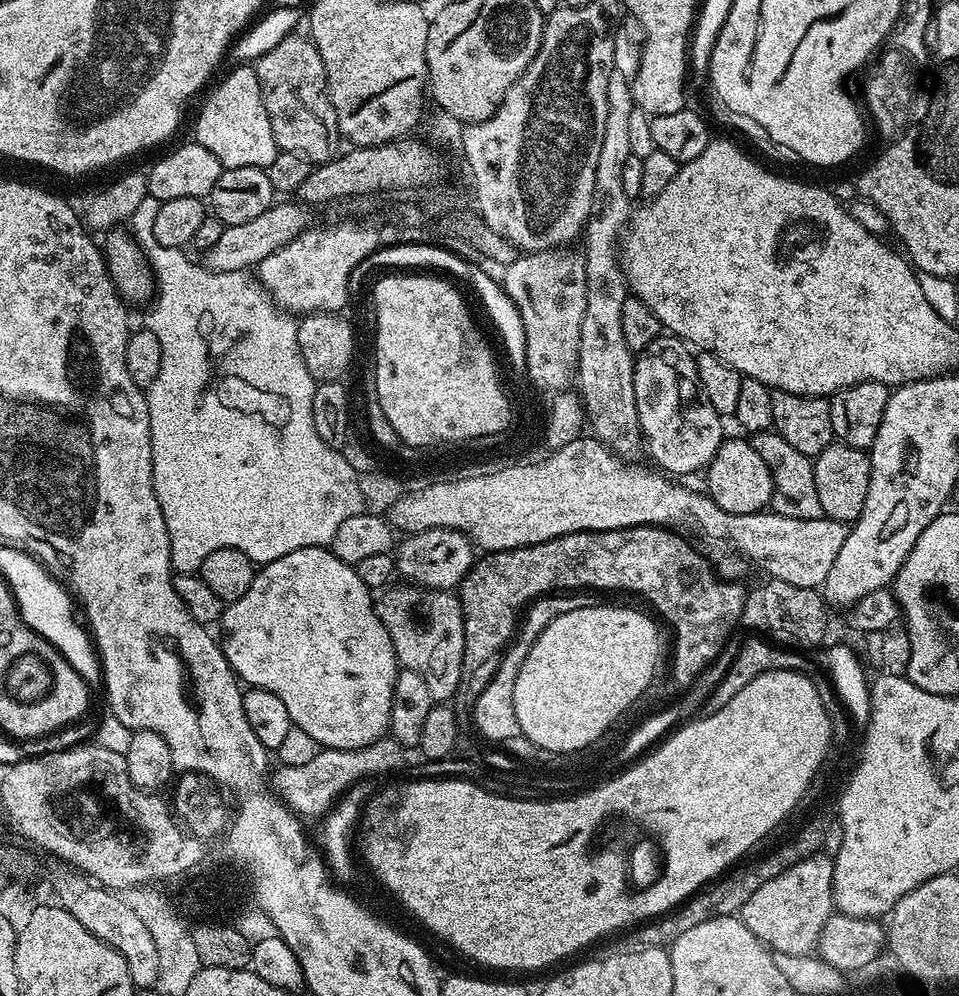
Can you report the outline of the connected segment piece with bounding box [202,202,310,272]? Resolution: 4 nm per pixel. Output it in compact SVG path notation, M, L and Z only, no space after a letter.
M299 202L293 204L273 203L258 218L251 222L241 222L239 226L226 226L214 246L203 253L202 260L211 272L248 272L253 266L259 266L262 258L270 258L274 250L282 250L298 234L302 234L310 226L309 209Z

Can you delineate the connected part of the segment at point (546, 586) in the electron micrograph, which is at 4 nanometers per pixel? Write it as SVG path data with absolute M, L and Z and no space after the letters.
M643 524L637 528L619 528L618 530L606 530L605 532L575 532L559 536L553 540L547 540L541 544L531 544L529 548L511 548L505 552L489 552L481 555L473 563L471 570L466 574L466 578L460 584L458 595L462 614L464 615L464 653L462 654L462 677L470 678L476 676L488 663L491 665L508 647L513 639L514 633L522 619L522 613L528 605L534 600L539 600L542 596L559 593L561 590L596 590L592 588L613 588L616 592L637 592L640 596L645 596L666 619L672 623L672 628L676 631L676 653L672 656L672 676L676 679L676 684L680 690L687 690L699 680L702 670L714 657L722 650L724 643L737 631L736 623L740 620L740 615L744 612L744 603L747 602L748 596L744 593L743 583L725 580L718 575L717 569L708 565L708 560L704 556L699 556L686 541L683 540L679 531L670 528L661 528L650 524Z

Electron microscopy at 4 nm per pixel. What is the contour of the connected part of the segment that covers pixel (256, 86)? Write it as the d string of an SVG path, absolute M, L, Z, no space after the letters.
M255 67L236 68L212 93L208 101L200 108L200 117L196 120L195 143L201 144L224 168L237 168L238 166L254 166L267 170L270 162L274 162L278 151L274 142L274 130L270 130L270 118L266 114L266 106L262 98L260 83L256 77Z

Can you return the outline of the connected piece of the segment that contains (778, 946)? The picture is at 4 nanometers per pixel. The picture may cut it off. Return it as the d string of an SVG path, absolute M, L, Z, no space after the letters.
M817 854L790 866L790 870L782 870L778 878L770 878L770 882L762 882L754 894L750 894L746 906L738 913L750 934L758 937L771 951L781 951L790 955L809 955L816 948L818 938L822 934L822 926L834 915L832 903L832 883L834 882L833 857L828 854Z

